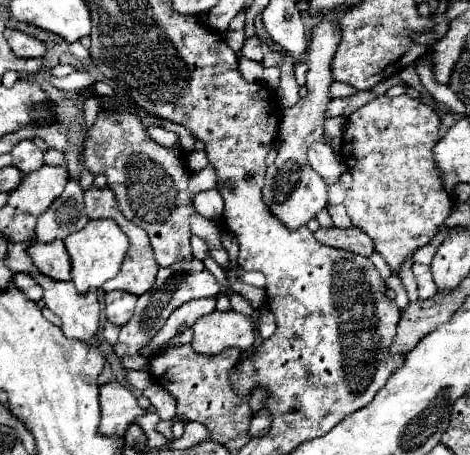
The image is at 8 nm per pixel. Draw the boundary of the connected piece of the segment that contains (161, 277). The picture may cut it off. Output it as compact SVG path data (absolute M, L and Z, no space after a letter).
M185 260L185 262L173 264L171 268L161 268L157 272L155 286L149 292L145 292L143 296L139 296L133 318L125 326L121 326L119 342L113 348L115 354L119 358L139 356L141 346L145 346L145 342L149 342L149 338L153 338L153 334L157 334L157 330L161 330L161 326L165 326L165 322L173 310L177 310L181 304L185 304L189 300L211 298L211 296L215 298L215 294L219 294L219 284L213 278L213 274L203 266L201 260Z

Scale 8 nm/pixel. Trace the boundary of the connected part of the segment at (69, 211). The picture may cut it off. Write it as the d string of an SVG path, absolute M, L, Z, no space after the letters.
M69 178L65 196L61 196L37 222L37 240L53 242L81 230L89 222L83 204L83 188L77 180Z

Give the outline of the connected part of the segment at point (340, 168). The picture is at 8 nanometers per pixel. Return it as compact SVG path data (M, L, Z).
M321 142L311 144L309 164L327 182L327 186L335 184L339 176L345 172L345 162L341 160L341 156L337 156L327 144L321 144Z

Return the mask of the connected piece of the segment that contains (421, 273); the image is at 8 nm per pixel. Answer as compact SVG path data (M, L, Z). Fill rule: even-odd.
M413 264L413 274L415 274L415 280L417 280L417 286L419 286L419 298L421 300L427 300L435 294L435 282L431 278L431 270L429 266L423 266L423 264Z

